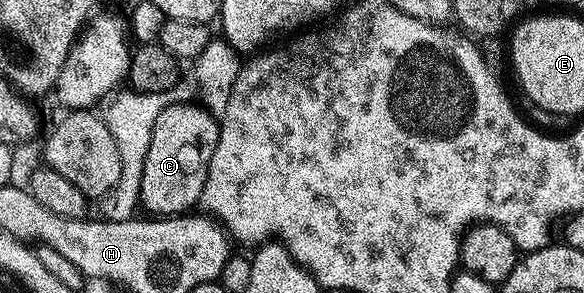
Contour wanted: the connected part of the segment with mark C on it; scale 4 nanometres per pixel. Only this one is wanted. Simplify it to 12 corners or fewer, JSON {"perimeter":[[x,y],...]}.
{"perimeter":[[197,104],[155,118],[140,207],[198,207],[221,126]]}

